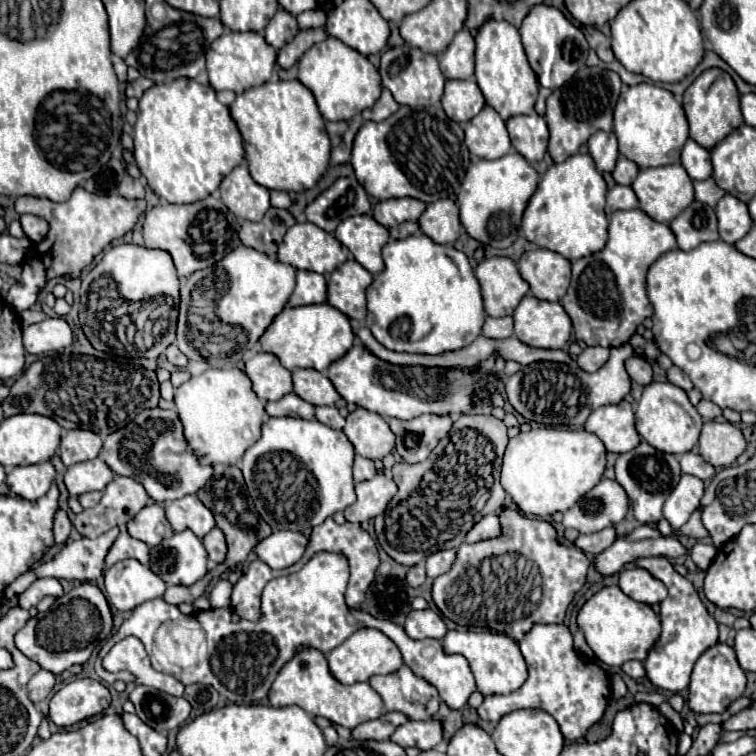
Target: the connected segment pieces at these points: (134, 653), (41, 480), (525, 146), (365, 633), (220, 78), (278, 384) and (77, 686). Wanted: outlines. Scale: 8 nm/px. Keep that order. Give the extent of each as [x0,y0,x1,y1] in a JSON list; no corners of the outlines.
[[102,636,184,696],[6,462,56,500],[508,114,548,162],[326,628,404,684],[206,32,276,94],[246,352,292,400],[48,678,110,728]]

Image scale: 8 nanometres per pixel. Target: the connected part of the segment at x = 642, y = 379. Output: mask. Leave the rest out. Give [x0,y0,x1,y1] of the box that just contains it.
[624,356,652,386]

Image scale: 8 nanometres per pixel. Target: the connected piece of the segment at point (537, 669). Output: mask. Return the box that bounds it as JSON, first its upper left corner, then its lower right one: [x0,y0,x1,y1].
[478,624,610,740]

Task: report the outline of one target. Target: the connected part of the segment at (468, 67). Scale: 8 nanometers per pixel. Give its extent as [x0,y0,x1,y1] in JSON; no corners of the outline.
[440,28,474,78]

